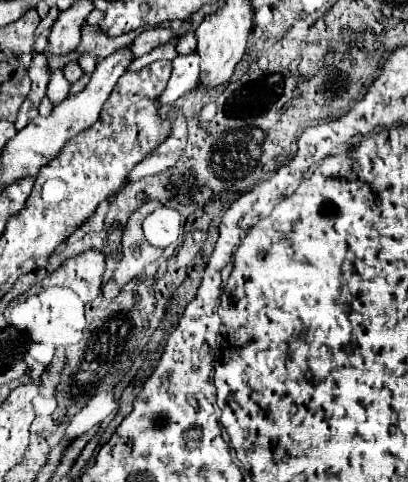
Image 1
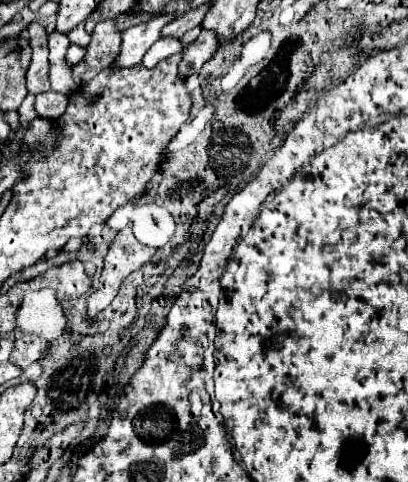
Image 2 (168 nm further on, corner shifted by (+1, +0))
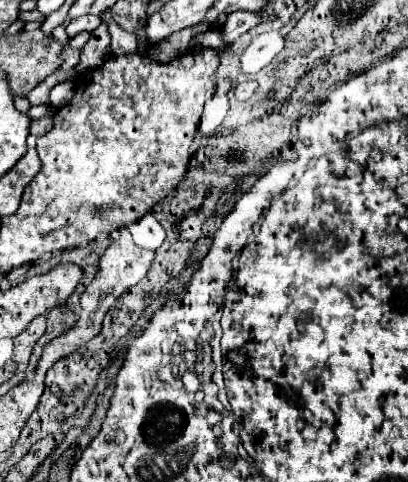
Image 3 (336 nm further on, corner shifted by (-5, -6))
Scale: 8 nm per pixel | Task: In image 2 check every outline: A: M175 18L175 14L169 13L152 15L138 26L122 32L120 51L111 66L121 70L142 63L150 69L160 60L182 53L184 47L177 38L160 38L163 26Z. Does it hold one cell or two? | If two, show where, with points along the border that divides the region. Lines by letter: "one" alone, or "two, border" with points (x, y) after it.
A: two, border (160, 38), (142, 56), (142, 62)

